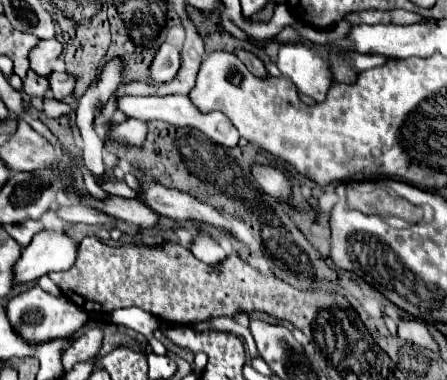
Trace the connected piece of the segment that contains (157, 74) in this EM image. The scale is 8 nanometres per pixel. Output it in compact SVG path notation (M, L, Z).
M164 43L154 55L154 59L148 67L148 75L154 83L166 83L176 77L178 69L180 69L180 51L176 47Z

